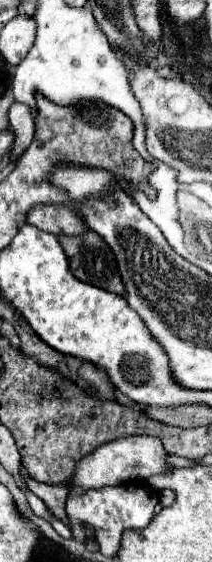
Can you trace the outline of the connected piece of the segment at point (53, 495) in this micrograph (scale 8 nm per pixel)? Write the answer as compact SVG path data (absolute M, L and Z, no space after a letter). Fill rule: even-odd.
M21 466L21 475L27 483L30 491L46 503L51 513L55 515L56 518L69 526L69 519L65 511L68 493L71 491L69 482L65 481L58 485L39 483L32 479L24 469L24 466Z

